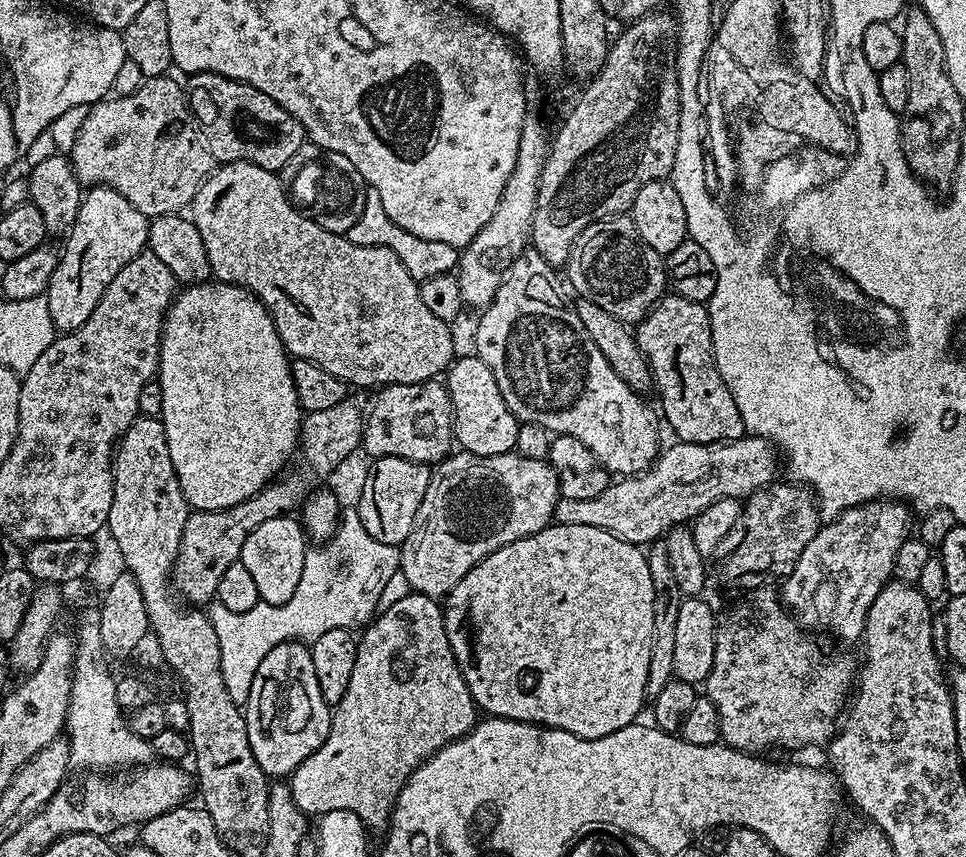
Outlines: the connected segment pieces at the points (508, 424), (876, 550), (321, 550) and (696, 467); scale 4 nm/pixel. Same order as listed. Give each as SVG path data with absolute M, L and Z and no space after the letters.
M475 354L457 355L448 366L446 383L452 403L452 435L463 451L479 456L493 456L515 449L521 421L517 420L510 406L506 406L506 398L502 398L502 390L498 390L498 382L494 382L494 374L490 374L490 366L486 366L486 362L482 362Z
M896 498L871 500L846 510L834 520L829 520L810 538L810 546L802 550L798 562L787 576L783 577L782 603L796 618L801 629L821 628L833 632L840 640L859 641L864 634L864 623L874 598L893 579L894 557L902 542L909 539L914 528L914 512L907 503Z
M345 511L336 526L336 533L319 546L308 548L302 578L298 578L298 590L294 590L290 602L261 602L254 606L254 610L245 612L226 610L226 606L213 603L207 613L212 620L214 634L218 634L222 678L234 682L236 703L242 706L248 701L254 674L262 658L266 658L274 646L287 640L311 642L326 634L326 630L356 630L367 625L377 615L388 583L397 579L400 554L401 549L397 545L378 542L369 534L366 526L362 526L359 511Z
M745 434L740 440L729 440L723 444L686 444L683 442L672 442L672 445L665 447L663 451L657 455L656 459L652 461L650 467L639 474L628 474L617 482L609 483L606 490L602 490L602 494L598 494L598 498L561 498L556 504L556 515L554 517L555 523L565 524L566 526L598 526L598 530L606 530L613 532L618 538L622 538L626 542L637 546L648 546L653 542L659 541L661 537L671 531L676 525L683 525L685 522L691 522L696 519L698 513L706 510L706 506L710 506L714 502L718 502L722 498L734 498L740 500L747 498L752 493L759 490L759 488L766 488L769 484L777 479L776 476L776 456L778 460L778 452L773 445L769 444L767 440L763 440L761 436L754 436Z

